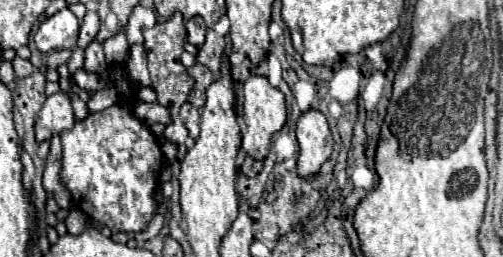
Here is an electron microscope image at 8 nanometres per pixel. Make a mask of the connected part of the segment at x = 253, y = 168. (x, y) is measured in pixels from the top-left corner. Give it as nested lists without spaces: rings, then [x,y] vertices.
[[[249,155],[245,157],[245,161],[243,161],[243,165],[241,165],[241,171],[243,171],[247,177],[253,177],[253,175],[257,175],[261,169],[263,169],[263,161],[251,159]]]

